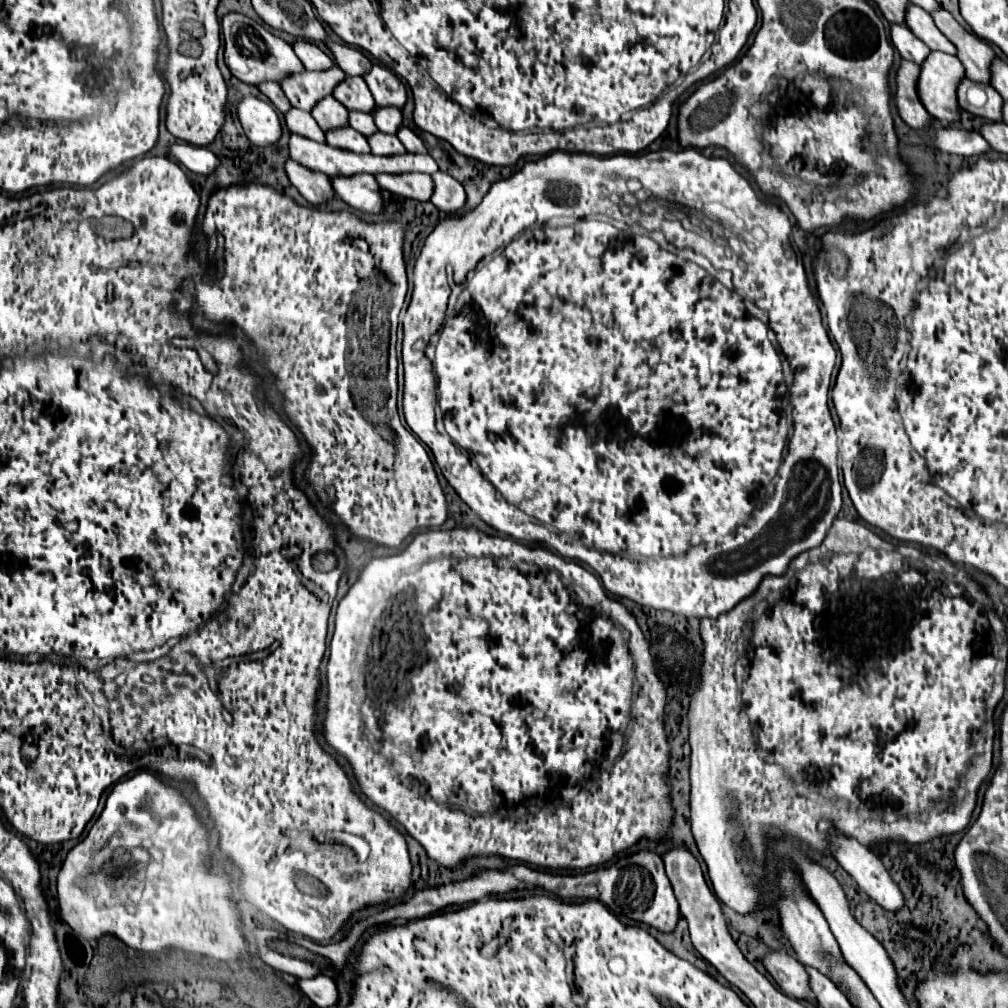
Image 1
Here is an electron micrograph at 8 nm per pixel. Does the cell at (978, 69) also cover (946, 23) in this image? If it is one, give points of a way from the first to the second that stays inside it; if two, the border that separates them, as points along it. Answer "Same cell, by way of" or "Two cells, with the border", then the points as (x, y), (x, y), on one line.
Same cell, by way of (971, 65), (963, 52)

